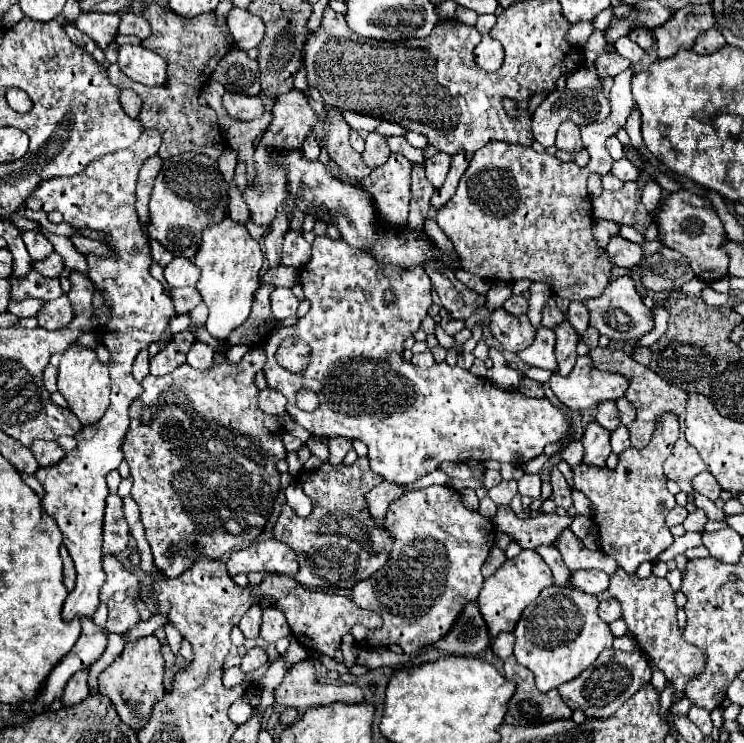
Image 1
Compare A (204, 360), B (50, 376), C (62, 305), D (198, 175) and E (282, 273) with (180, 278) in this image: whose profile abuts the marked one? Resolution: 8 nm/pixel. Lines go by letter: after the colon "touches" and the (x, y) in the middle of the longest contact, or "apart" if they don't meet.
A: apart
B: apart
C: apart
D: touches (183, 257)
E: apart

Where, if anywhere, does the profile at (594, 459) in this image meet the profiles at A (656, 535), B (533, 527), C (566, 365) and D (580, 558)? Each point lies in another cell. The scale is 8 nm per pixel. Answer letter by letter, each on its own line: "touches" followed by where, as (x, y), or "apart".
A: touches (593, 465)
B: apart
C: apart
D: apart

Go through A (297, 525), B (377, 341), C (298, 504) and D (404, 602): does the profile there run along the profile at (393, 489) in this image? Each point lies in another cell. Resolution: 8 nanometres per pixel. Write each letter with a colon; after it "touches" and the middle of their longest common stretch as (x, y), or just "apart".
A: touches (368, 505)
B: touches (395, 482)
C: apart
D: touches (390, 503)

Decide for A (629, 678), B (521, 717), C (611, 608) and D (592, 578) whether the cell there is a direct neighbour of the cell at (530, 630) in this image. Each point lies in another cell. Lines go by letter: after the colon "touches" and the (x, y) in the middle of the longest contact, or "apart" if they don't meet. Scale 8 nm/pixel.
A: touches (585, 669)
B: touches (533, 676)
C: touches (600, 617)
D: touches (584, 591)

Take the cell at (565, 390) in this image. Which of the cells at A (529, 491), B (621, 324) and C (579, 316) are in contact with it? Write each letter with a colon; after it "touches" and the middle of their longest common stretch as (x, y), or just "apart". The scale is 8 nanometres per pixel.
A: apart
B: apart
C: apart

